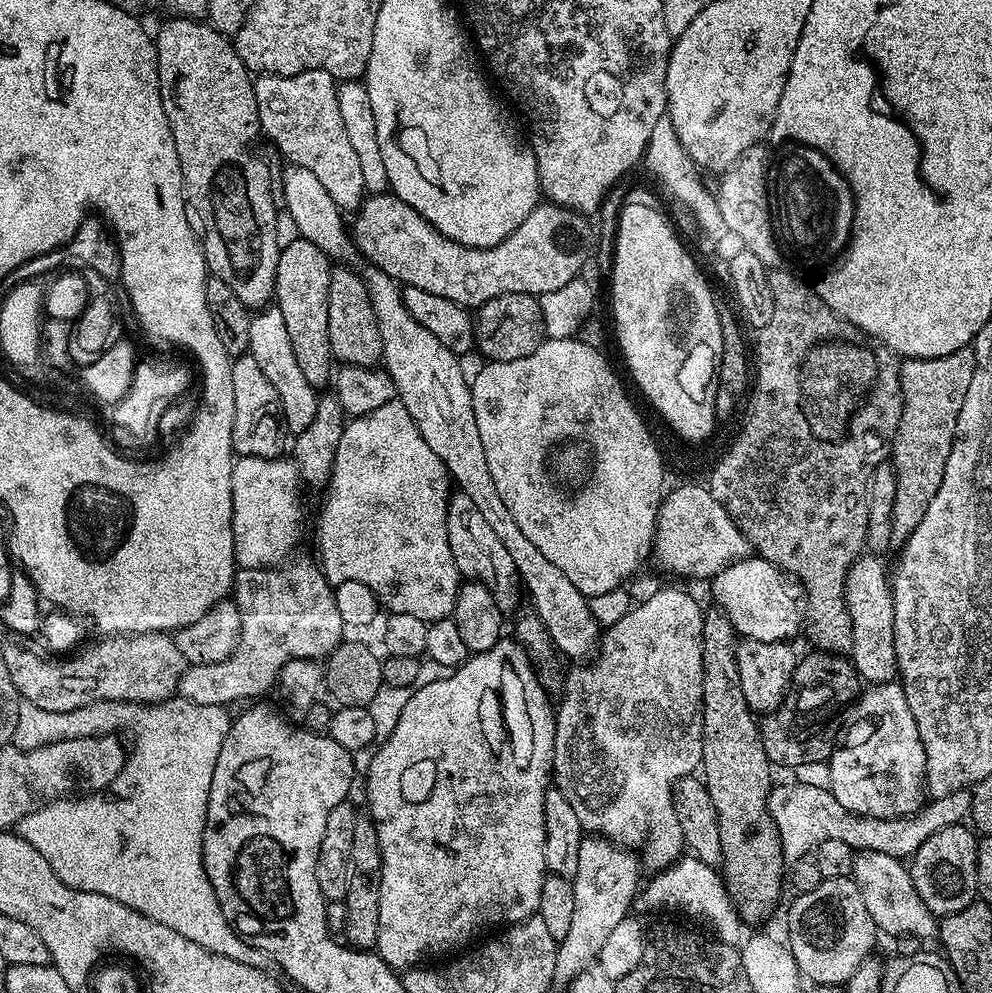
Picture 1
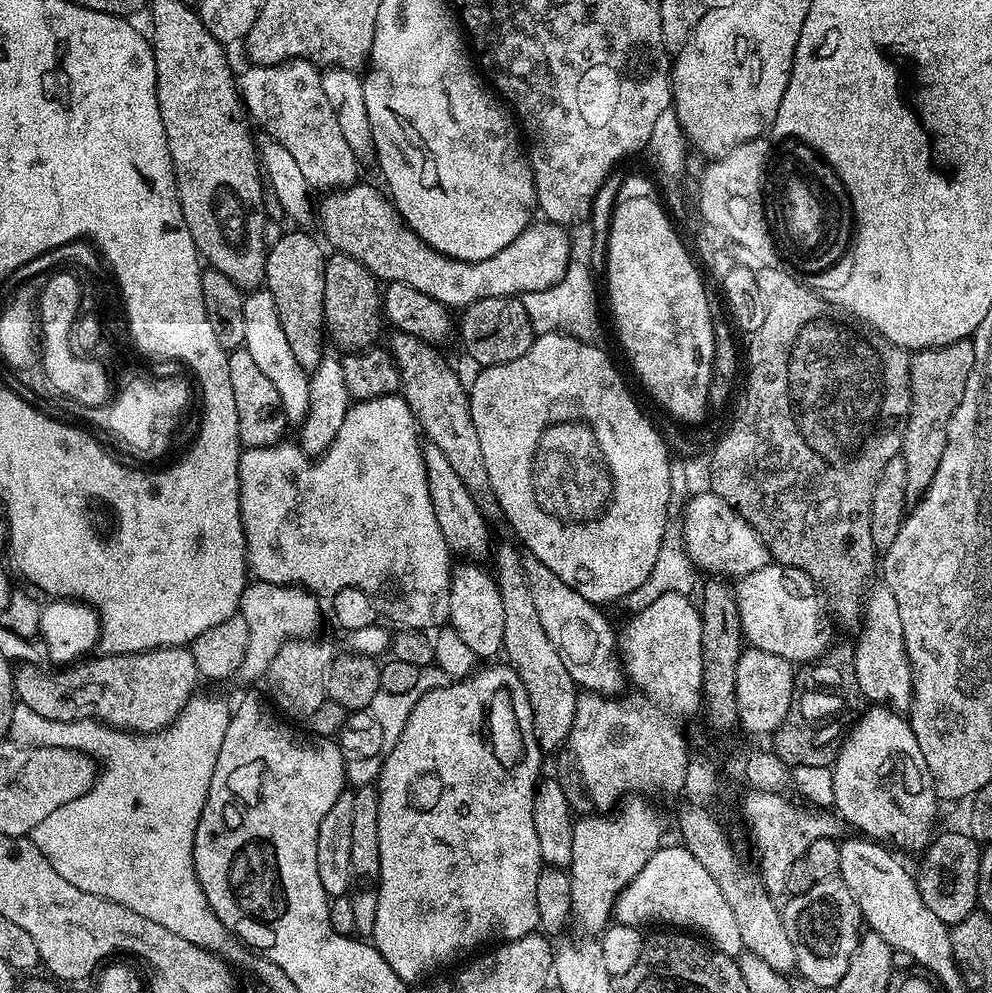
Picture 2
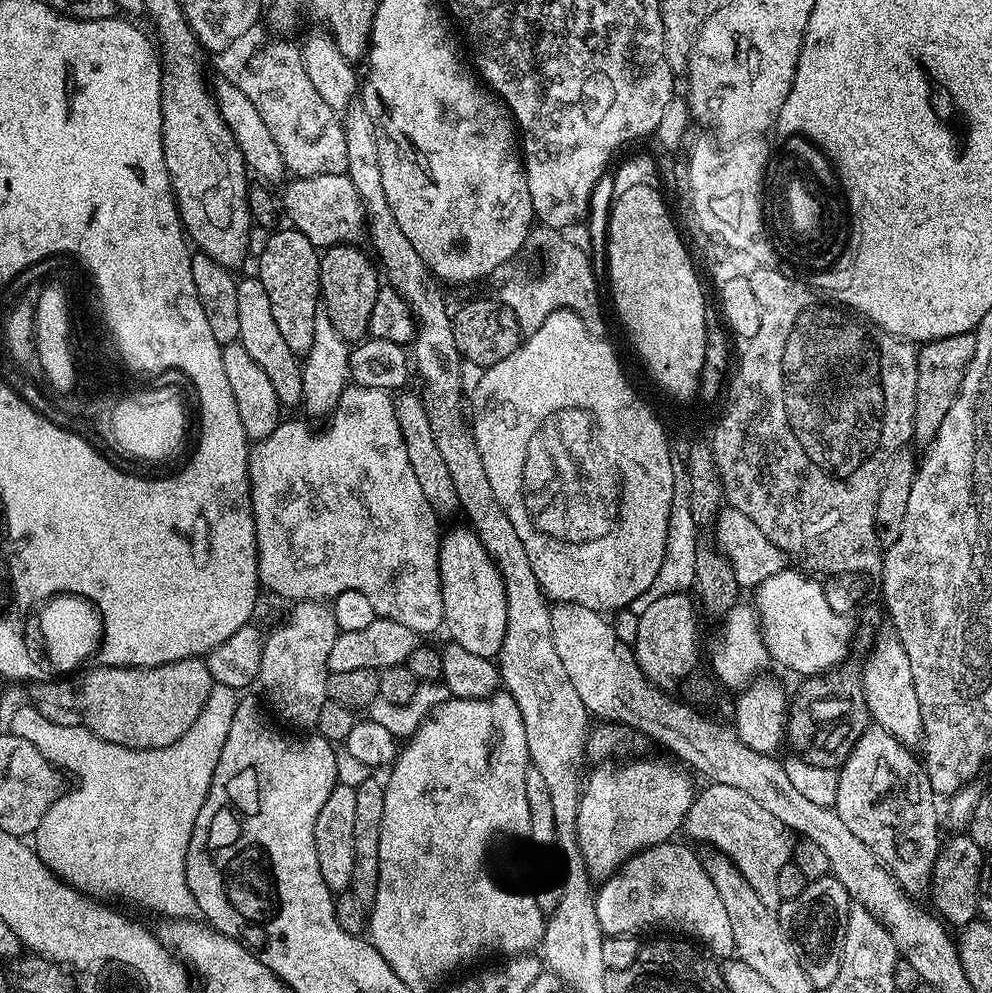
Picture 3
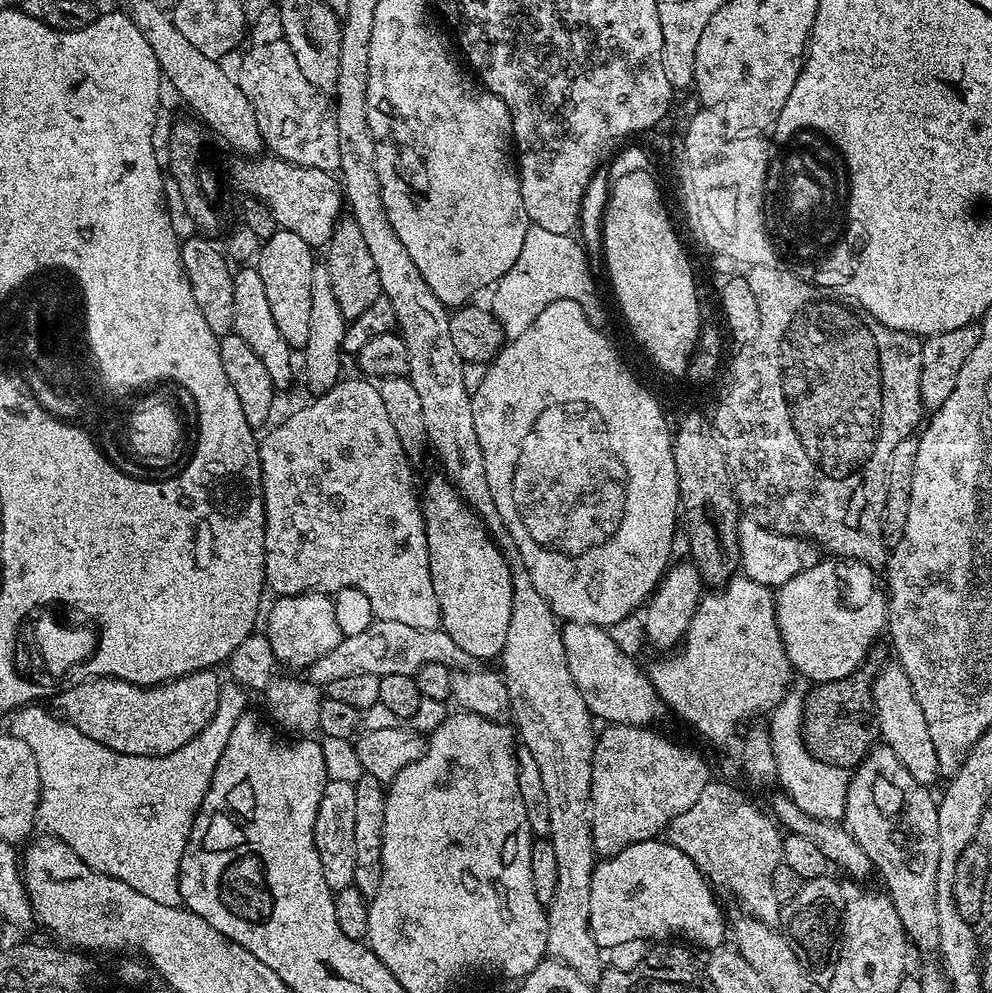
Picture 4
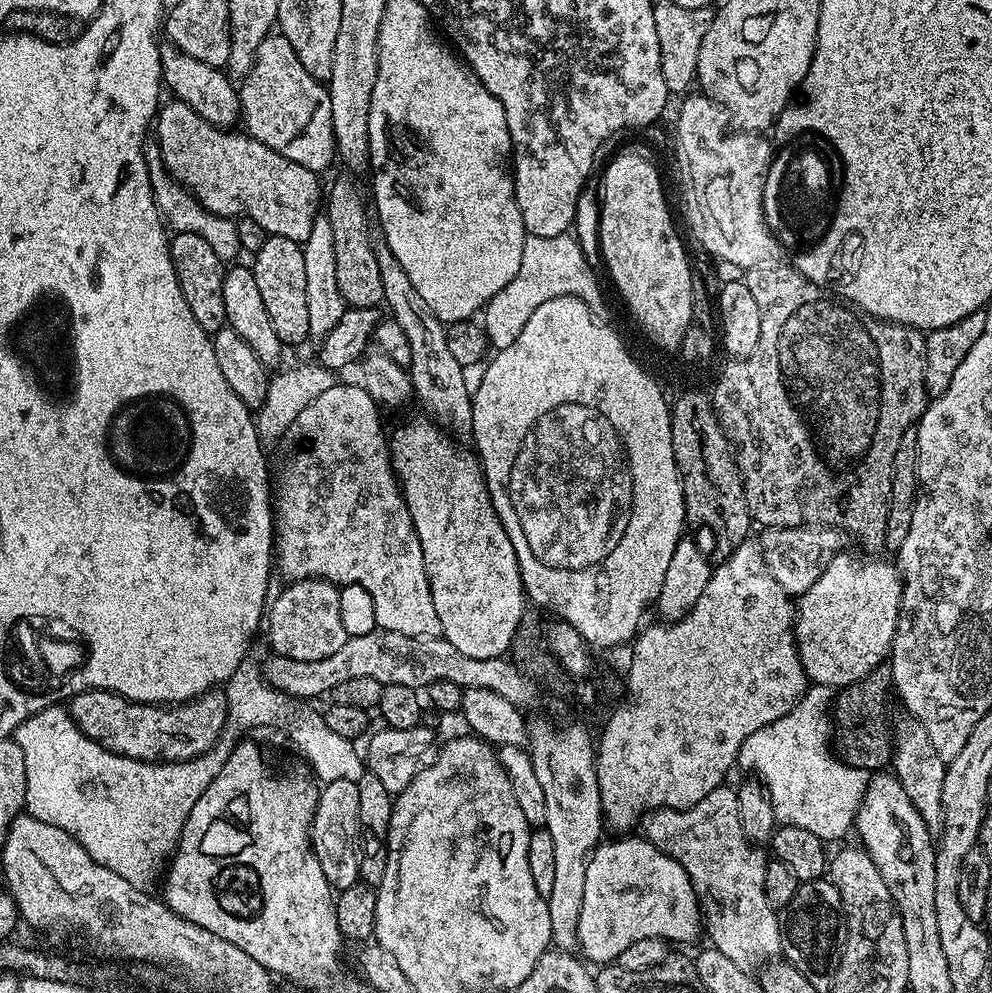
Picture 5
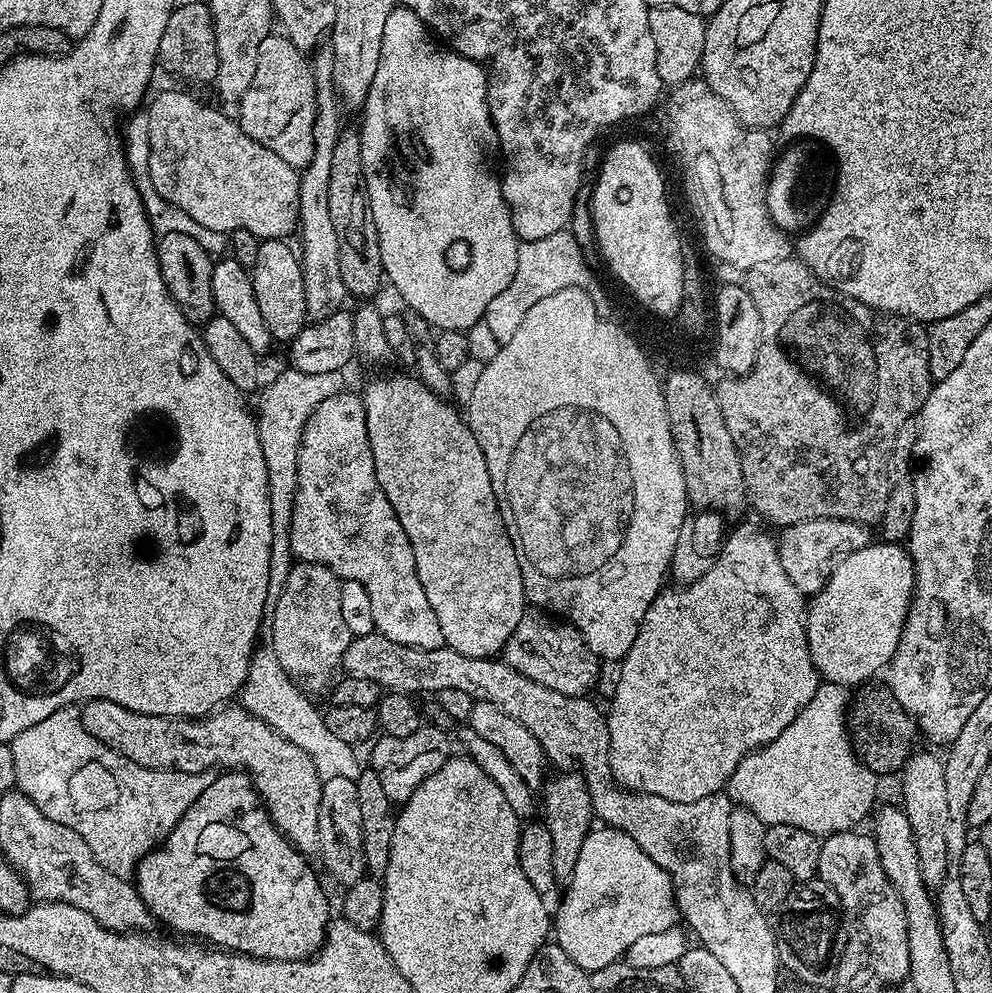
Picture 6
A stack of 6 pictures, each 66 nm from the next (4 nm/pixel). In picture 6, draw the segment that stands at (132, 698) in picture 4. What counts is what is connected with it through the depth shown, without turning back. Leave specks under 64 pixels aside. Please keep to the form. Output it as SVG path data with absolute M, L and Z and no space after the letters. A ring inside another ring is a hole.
M90 700L80 708L82 726L98 742L110 746L119 756L125 756L143 768L166 768L170 772L207 772L215 769L215 764L224 770L243 770L247 772L260 803L268 812L272 824L288 843L295 845L300 851L308 852L317 847L318 806L321 802L321 786L323 781L316 772L310 756L303 752L290 738L282 738L266 722L262 722L254 714L250 714L239 706L221 706L215 712L199 718L181 718L179 716L151 716L134 710L126 710L126 706L118 706L118 702L109 700Z

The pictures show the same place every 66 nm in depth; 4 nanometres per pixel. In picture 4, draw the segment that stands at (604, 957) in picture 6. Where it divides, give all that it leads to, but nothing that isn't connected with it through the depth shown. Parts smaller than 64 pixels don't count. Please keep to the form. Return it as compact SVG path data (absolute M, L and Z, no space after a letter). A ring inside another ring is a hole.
M663 839L643 840L626 846L618 854L601 859L592 871L590 882L590 930L594 942L601 950L642 938L649 942L664 942L669 938L679 938L689 945L715 950L725 943L724 916L716 902L713 885L704 873L672 844Z

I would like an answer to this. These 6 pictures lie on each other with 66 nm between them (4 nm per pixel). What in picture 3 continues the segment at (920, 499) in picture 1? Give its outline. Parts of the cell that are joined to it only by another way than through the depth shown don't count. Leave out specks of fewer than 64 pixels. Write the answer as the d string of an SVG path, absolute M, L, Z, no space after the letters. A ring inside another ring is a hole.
M975 331L954 334L950 338L938 338L919 345L916 354L918 358L918 390L916 391L916 413L912 431L915 439L921 440L921 445L931 444L933 438L938 434L938 426L942 426L942 418L946 418L954 398L958 398L962 378L974 358L975 349Z

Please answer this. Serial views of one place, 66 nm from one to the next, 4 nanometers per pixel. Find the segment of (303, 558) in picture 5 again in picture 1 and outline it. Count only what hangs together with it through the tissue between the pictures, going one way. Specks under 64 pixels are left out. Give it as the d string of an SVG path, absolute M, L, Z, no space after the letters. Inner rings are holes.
M399 399L386 402L386 406L378 406L378 410L365 416L349 419L345 423L344 433L338 441L332 476L328 480L324 494L324 505L320 508L320 521L316 524L316 548L320 551L319 566L329 584L335 586L342 582L362 582L362 586L370 586L370 590L374 590L381 609L389 613L412 614L414 618L422 618L429 622L449 619L455 613L462 577L458 566L454 566L454 554L450 554L450 538L446 538L450 477L442 458L438 458L438 454L434 454L434 450L426 446L426 438L422 438L418 426L414 426L414 418L410 418L406 406L402 406ZM241 456L233 459L230 474L232 525L234 554L240 568L274 568L293 555L291 552L304 532L304 500L300 497L300 488L300 471L291 458Z

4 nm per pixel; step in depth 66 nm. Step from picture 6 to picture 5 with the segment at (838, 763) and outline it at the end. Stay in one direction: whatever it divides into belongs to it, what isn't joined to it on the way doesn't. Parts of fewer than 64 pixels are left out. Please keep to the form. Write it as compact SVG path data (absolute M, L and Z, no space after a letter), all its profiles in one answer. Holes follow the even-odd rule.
M812 684L800 696L800 701L786 714L782 714L782 718L750 734L740 747L738 757L739 767L749 768L748 772L759 777L764 784L773 806L773 814L780 824L802 826L802 830L810 830L810 834L825 842L840 840L847 832L853 831L860 798L870 779L865 769L844 763L834 751L834 724L830 719L830 705L833 700L834 690L830 686Z

